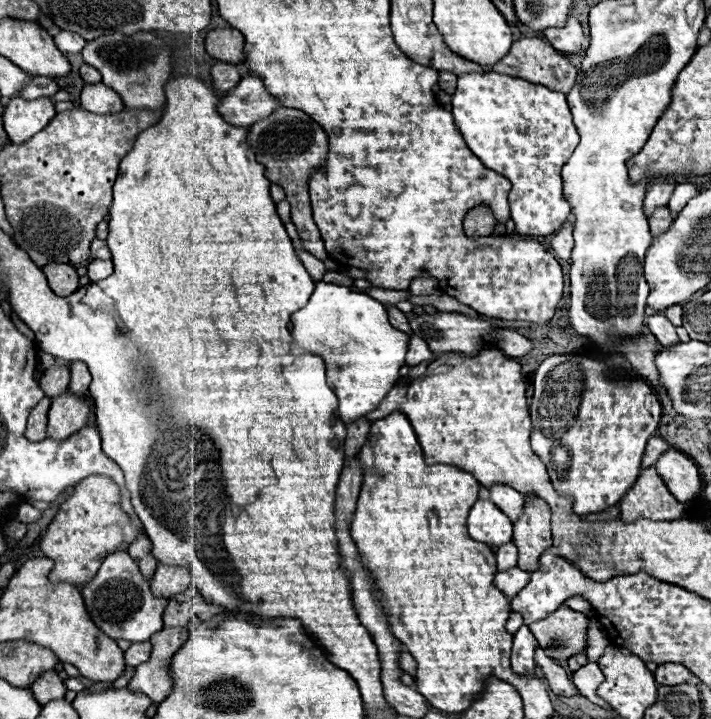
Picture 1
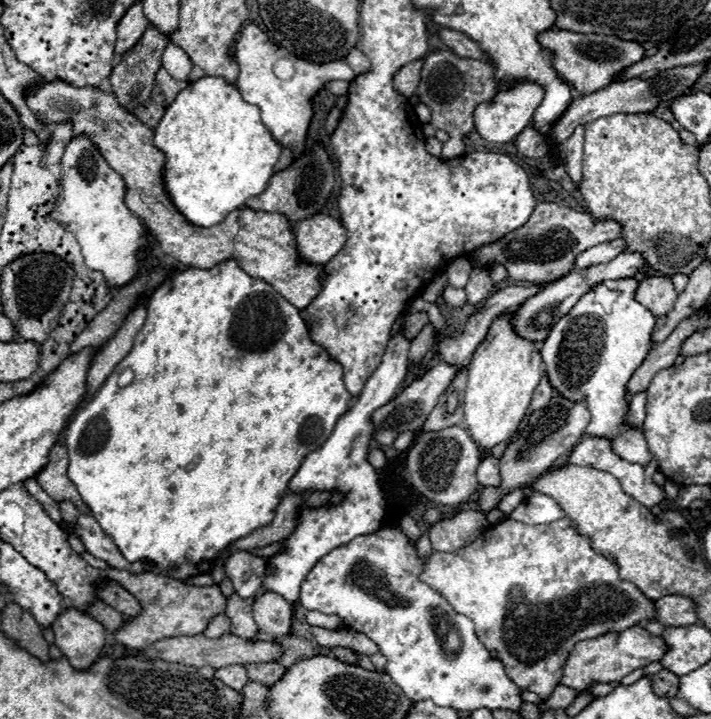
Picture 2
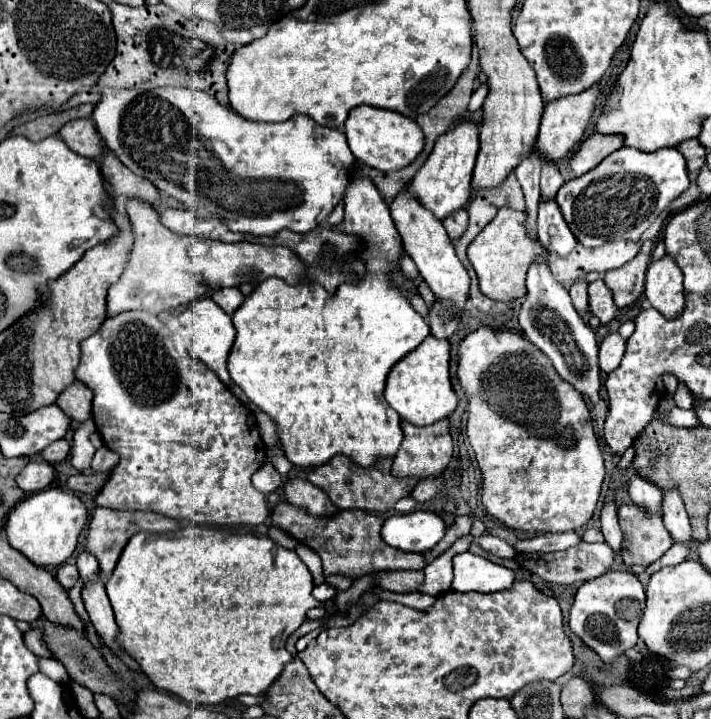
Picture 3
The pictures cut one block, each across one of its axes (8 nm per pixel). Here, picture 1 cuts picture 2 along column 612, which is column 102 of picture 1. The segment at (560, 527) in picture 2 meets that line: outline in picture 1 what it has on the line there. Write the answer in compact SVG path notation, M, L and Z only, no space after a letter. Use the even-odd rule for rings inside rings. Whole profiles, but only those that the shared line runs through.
M112 552L112 554L108 554L108 556L104 558L104 562L102 562L98 574L96 574L96 578L82 588L82 596L84 596L86 608L88 608L94 624L96 624L104 634L108 634L108 636L114 638L114 640L124 638L124 640L130 640L130 642L146 642L146 640L150 640L156 632L160 632L160 630L164 628L164 624L162 624L162 612L164 612L168 600L166 600L166 598L154 598L154 596L152 596L152 592L150 592L150 582L140 574L136 562L134 562L126 552Z

